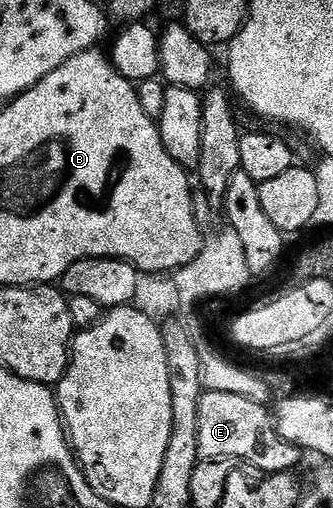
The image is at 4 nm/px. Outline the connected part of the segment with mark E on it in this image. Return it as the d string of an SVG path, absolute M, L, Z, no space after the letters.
M222 391L205 392L198 404L198 452L201 459L237 458L240 462L249 462L264 476L295 471L302 451L278 433L275 417L266 411L264 404L255 403L246 396Z

